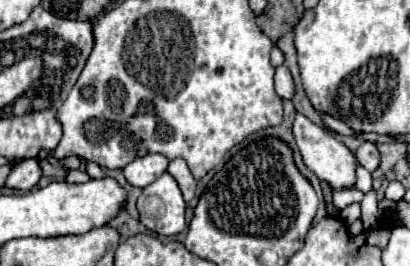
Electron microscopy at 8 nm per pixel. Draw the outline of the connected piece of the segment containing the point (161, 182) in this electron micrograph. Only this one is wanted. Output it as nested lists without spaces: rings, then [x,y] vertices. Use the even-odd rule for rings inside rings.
[[[170,173],[142,189],[138,197],[140,223],[158,235],[178,235],[186,227],[186,201]]]

